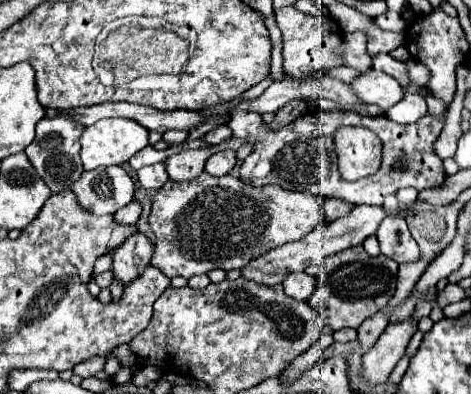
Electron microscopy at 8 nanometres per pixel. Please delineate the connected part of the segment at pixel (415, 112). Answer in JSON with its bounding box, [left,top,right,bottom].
[385,94,427,124]

